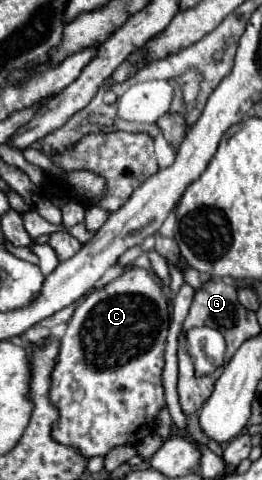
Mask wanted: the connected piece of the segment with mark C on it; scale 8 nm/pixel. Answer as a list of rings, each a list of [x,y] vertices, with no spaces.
[[[125,269],[109,285],[89,293],[69,319],[51,371],[49,399],[59,409],[51,439],[73,447],[85,459],[143,441],[165,407],[161,373],[167,329],[167,295],[151,269]]]

